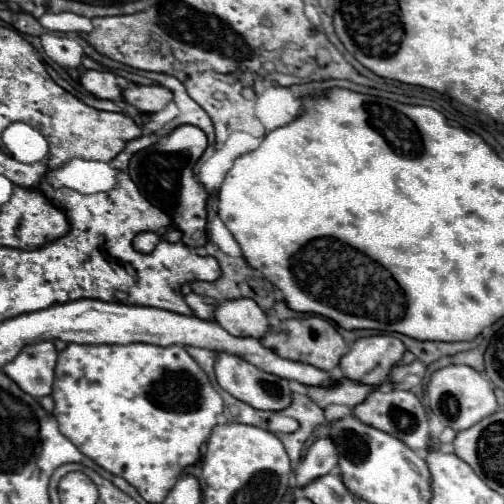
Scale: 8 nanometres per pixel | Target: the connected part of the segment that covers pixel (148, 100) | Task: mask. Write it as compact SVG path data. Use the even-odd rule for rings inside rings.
M131 84L131 88L123 90L123 100L145 114L153 114L163 110L173 100L173 94L159 84L151 84L151 86Z

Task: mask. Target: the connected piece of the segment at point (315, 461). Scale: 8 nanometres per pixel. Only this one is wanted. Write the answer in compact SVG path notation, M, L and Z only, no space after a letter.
M329 438L317 440L307 450L307 456L303 458L299 468L295 470L295 482L297 482L295 488L303 488L311 480L315 480L323 474L329 474L335 466L337 466L337 454L335 454L333 442Z

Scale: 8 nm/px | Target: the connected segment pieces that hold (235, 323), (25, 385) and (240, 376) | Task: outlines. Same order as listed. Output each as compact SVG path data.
M251 298L225 300L217 304L213 318L233 336L261 338L269 330L267 314Z
M37 342L25 346L19 356L3 366L3 372L23 388L23 392L41 398L51 394L53 368L57 362L57 350L53 342Z
M227 352L217 354L215 376L223 390L227 390L231 396L235 396L241 402L247 402L249 406L253 406L257 410L273 410L275 412L275 410L283 410L291 404L291 388L289 388L287 380L283 380L275 374L263 372L261 368L255 368L253 364L249 364L247 360L239 358L239 356L231 356Z

